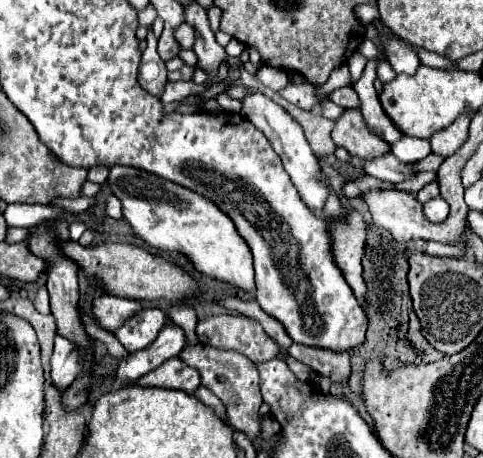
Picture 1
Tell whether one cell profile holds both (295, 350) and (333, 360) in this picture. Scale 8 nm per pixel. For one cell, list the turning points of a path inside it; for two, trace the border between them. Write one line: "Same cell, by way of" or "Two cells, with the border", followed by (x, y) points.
Same cell, by way of (314, 354)

